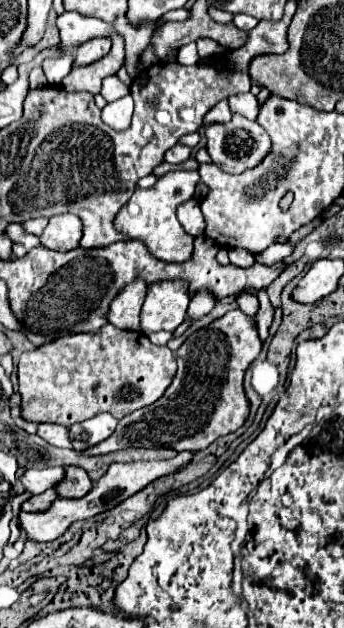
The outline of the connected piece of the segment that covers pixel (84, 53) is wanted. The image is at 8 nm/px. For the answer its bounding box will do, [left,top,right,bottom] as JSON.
[75,38,111,66]

